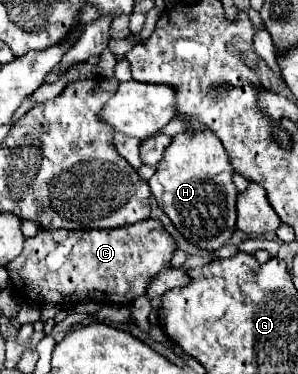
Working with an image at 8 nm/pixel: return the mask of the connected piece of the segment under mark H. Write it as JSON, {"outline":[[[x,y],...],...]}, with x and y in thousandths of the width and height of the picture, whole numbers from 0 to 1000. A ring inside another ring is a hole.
{"outline":[[[681,348],[668,358],[607,353],[581,369],[527,439],[527,455],[500,481],[500,503],[534,556],[574,583],[581,604],[628,647],[674,668],[728,668],[775,642],[789,615],[795,503],[775,487],[782,465],[768,417],[755,412],[742,374],[708,348]]]}

